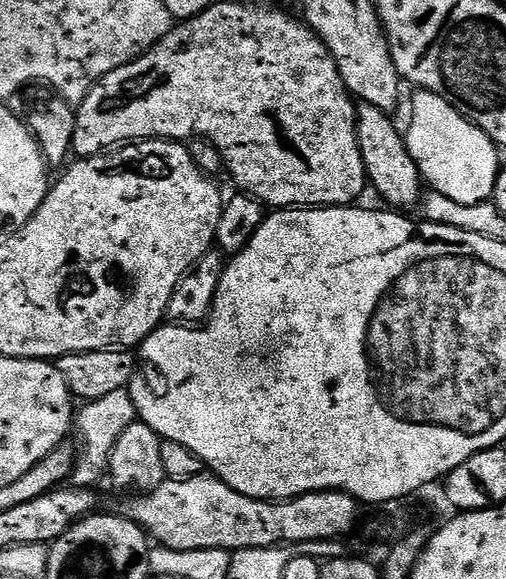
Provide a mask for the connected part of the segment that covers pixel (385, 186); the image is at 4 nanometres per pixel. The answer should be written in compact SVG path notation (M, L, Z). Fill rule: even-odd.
M358 102L357 108L357 140L363 157L363 165L367 183L386 199L388 206L393 209L409 209L422 202L423 178L420 169L408 152L406 136L402 128L392 123L390 112L375 109L375 105Z

